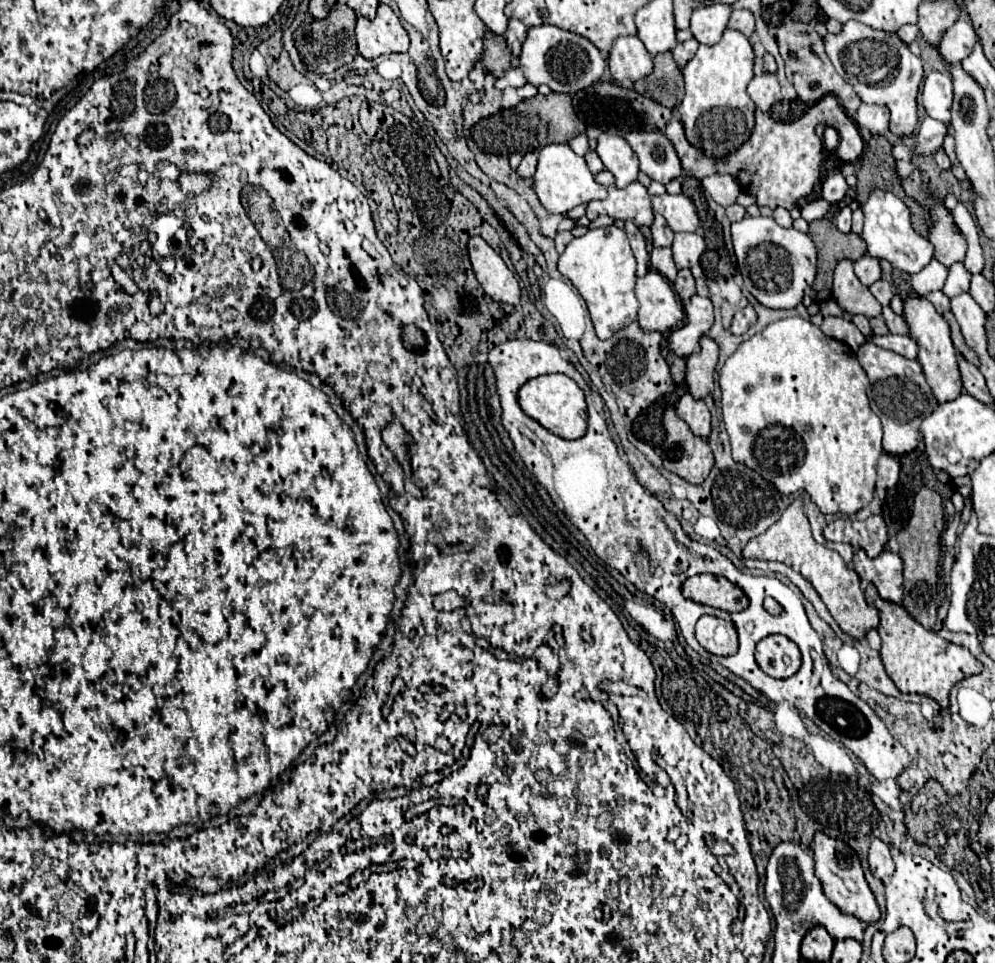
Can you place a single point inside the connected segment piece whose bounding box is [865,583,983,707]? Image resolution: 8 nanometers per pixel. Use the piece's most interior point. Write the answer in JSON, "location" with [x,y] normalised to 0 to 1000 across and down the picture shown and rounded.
{"location":[924,686]}

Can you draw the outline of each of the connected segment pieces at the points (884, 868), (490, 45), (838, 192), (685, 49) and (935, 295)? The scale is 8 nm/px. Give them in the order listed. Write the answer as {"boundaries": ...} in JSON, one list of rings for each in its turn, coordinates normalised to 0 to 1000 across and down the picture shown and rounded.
{"boundaries":[[[[879,871],[879,873],[875,875],[873,898],[875,898],[877,909],[883,911],[883,913],[889,913],[889,911],[897,909],[897,904],[899,904],[899,896],[897,896],[897,892],[895,892],[893,877],[887,875],[885,871]]],[[[487,32],[485,38],[487,53],[485,53],[485,67],[489,74],[497,80],[506,80],[506,76],[514,70],[514,53],[504,36],[497,36],[495,32]]],[[[839,165],[831,167],[831,180],[829,180],[829,188],[827,188],[827,207],[835,213],[843,211],[849,200],[851,200],[853,192],[849,188],[849,184],[845,182],[845,173]]],[[[692,40],[692,43],[688,43],[688,45],[682,45],[682,47],[676,51],[676,59],[678,59],[680,67],[682,67],[682,70],[688,70],[690,63],[698,57],[701,49],[703,49],[703,45],[701,45],[698,40]]],[[[938,302],[938,304],[932,306],[932,310],[938,315],[938,319],[942,321],[942,325],[948,327],[950,323],[954,323],[954,308],[948,302]]]]}

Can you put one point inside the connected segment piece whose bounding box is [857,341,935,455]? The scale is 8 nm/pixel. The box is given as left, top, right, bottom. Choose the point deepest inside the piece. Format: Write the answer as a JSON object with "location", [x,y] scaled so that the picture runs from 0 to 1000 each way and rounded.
{"location":[904,409]}

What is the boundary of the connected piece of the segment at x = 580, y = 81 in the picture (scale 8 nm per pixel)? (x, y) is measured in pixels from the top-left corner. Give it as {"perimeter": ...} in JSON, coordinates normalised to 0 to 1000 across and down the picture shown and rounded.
{"perimeter":[[[542,26],[534,28],[530,34],[530,40],[526,45],[526,55],[524,55],[524,72],[530,80],[530,84],[538,90],[542,88],[552,88],[560,97],[580,97],[598,84],[604,82],[608,74],[608,59],[604,53],[588,38],[556,28],[556,26]]]}

